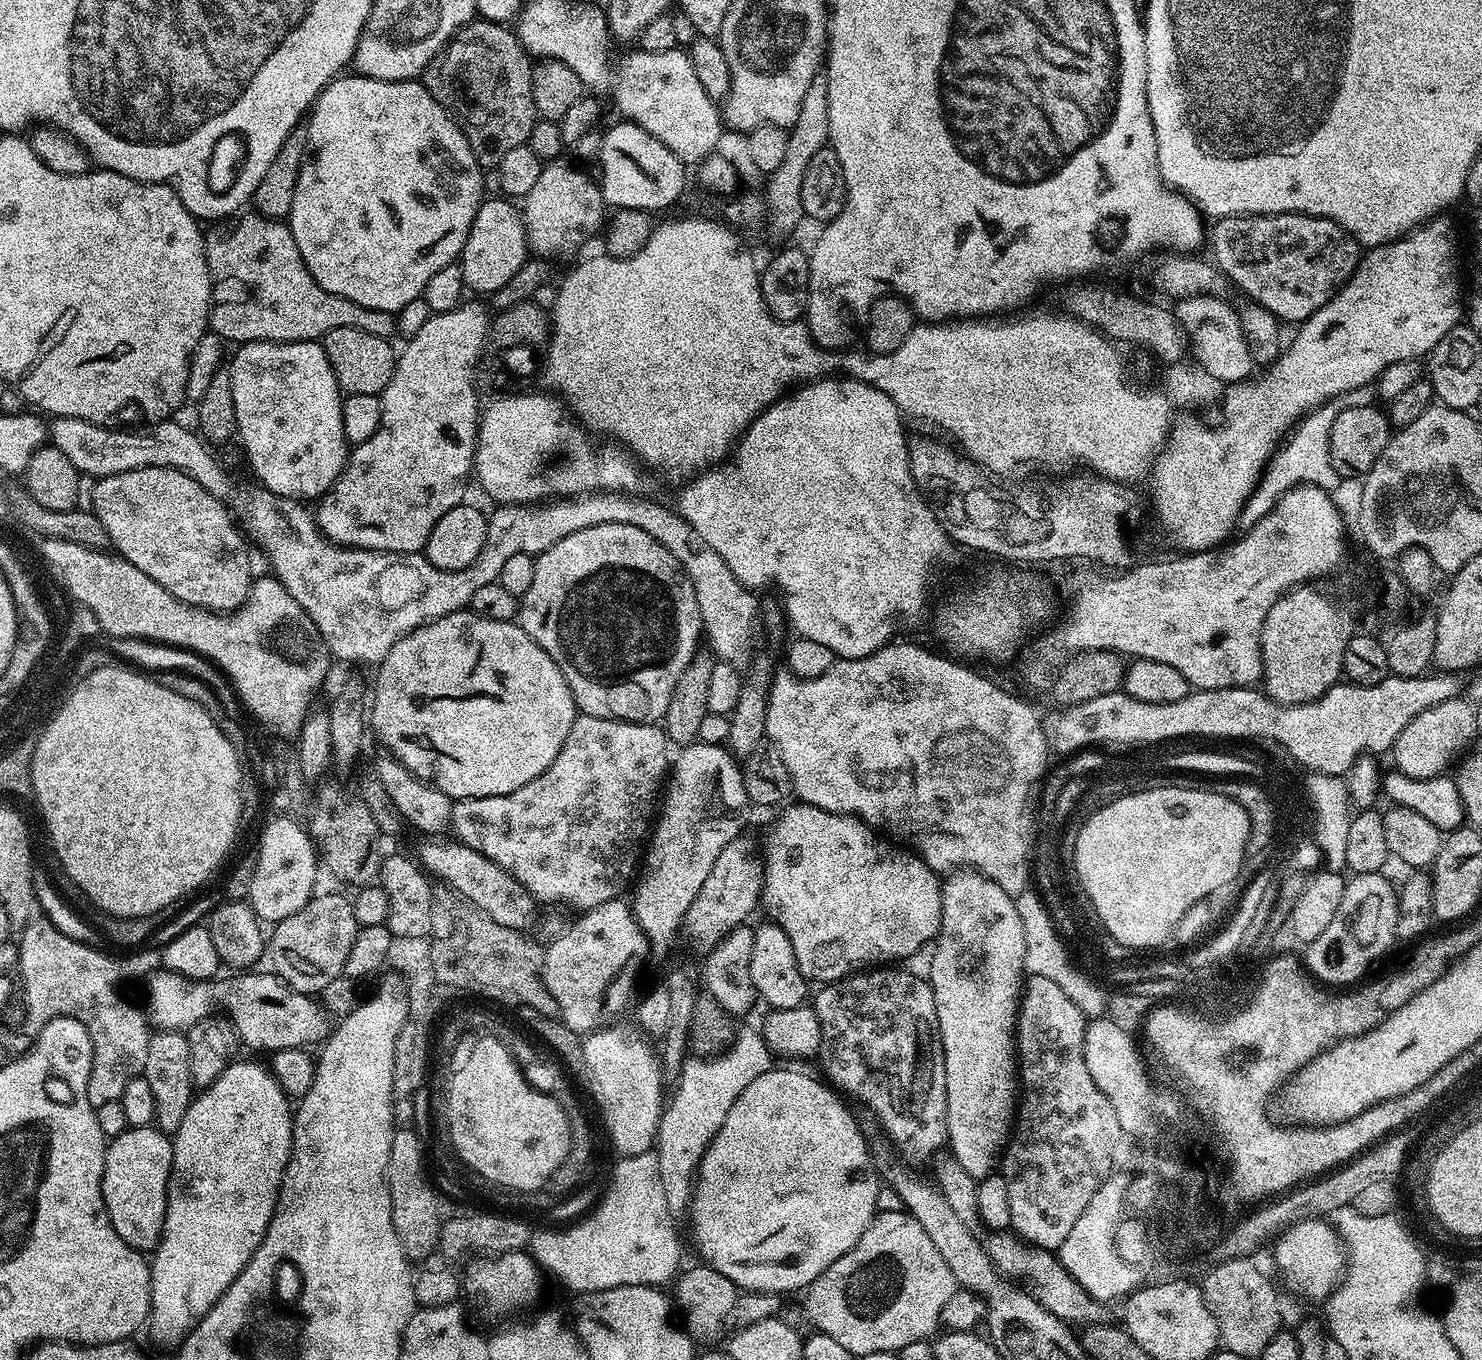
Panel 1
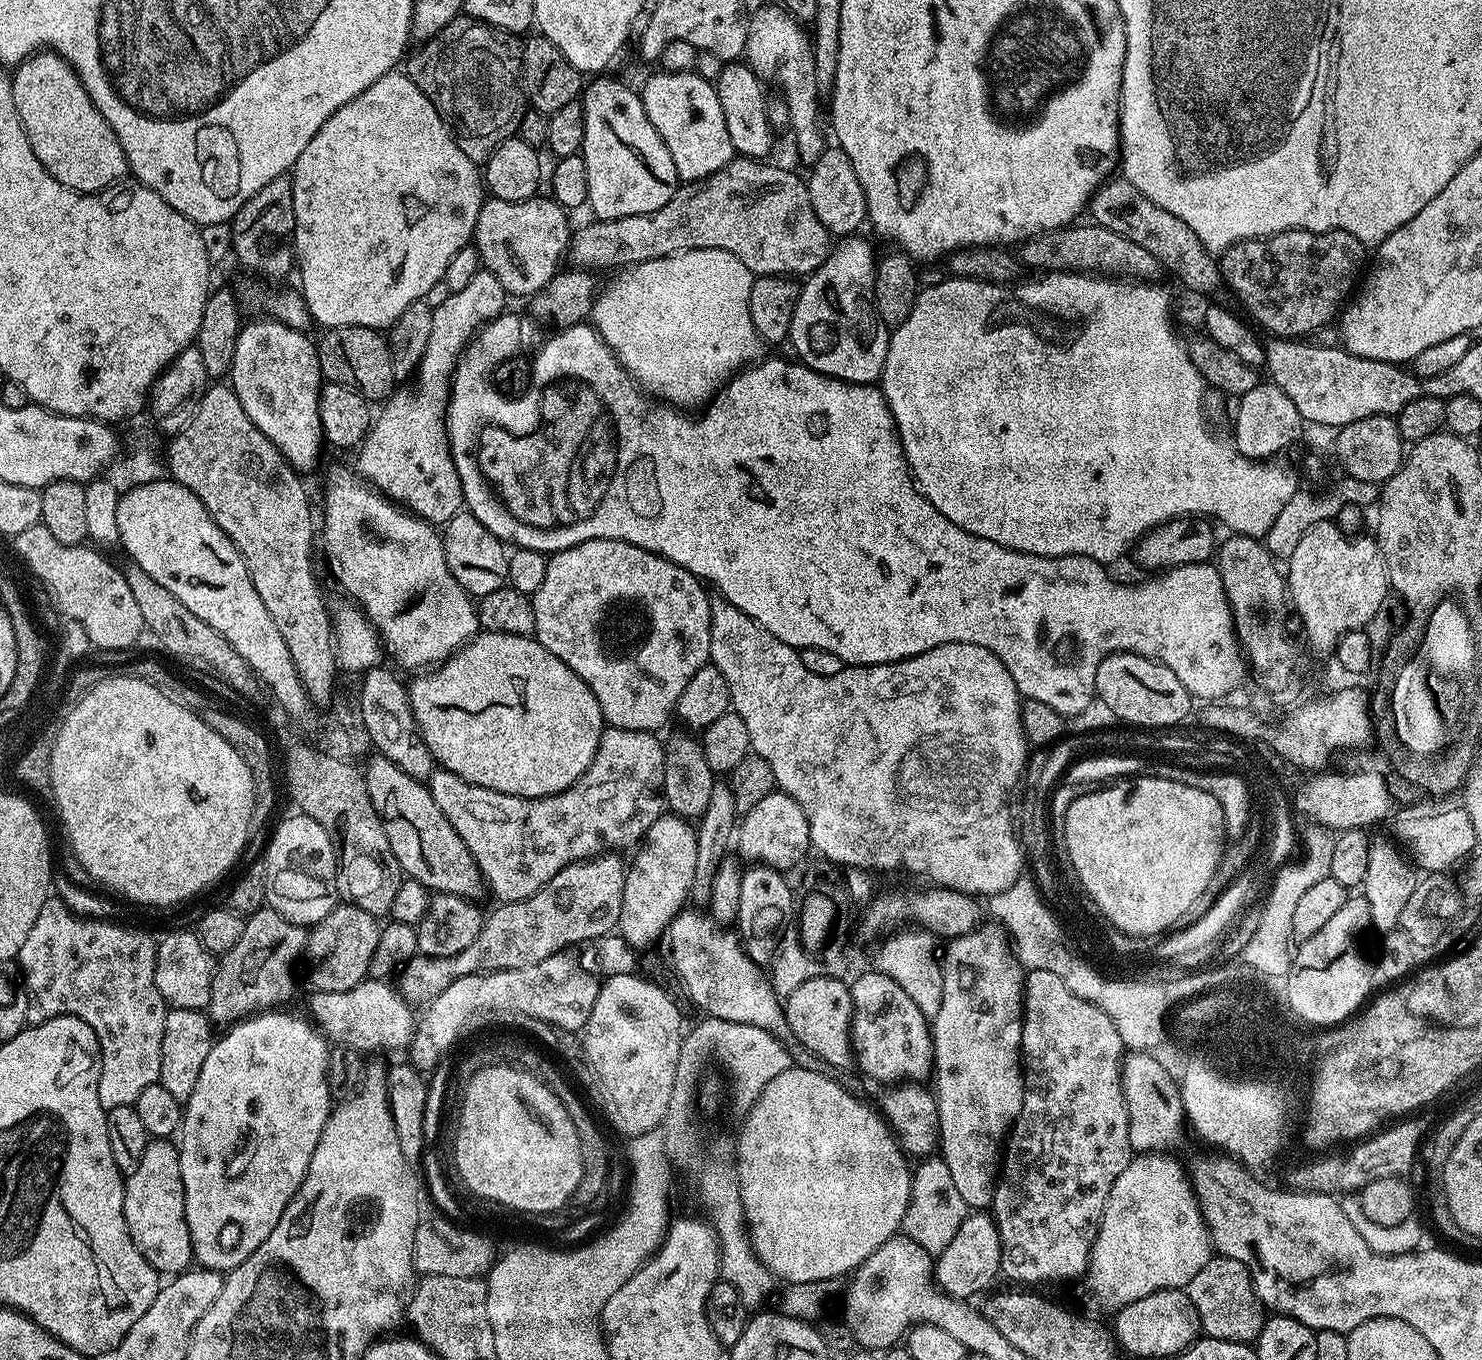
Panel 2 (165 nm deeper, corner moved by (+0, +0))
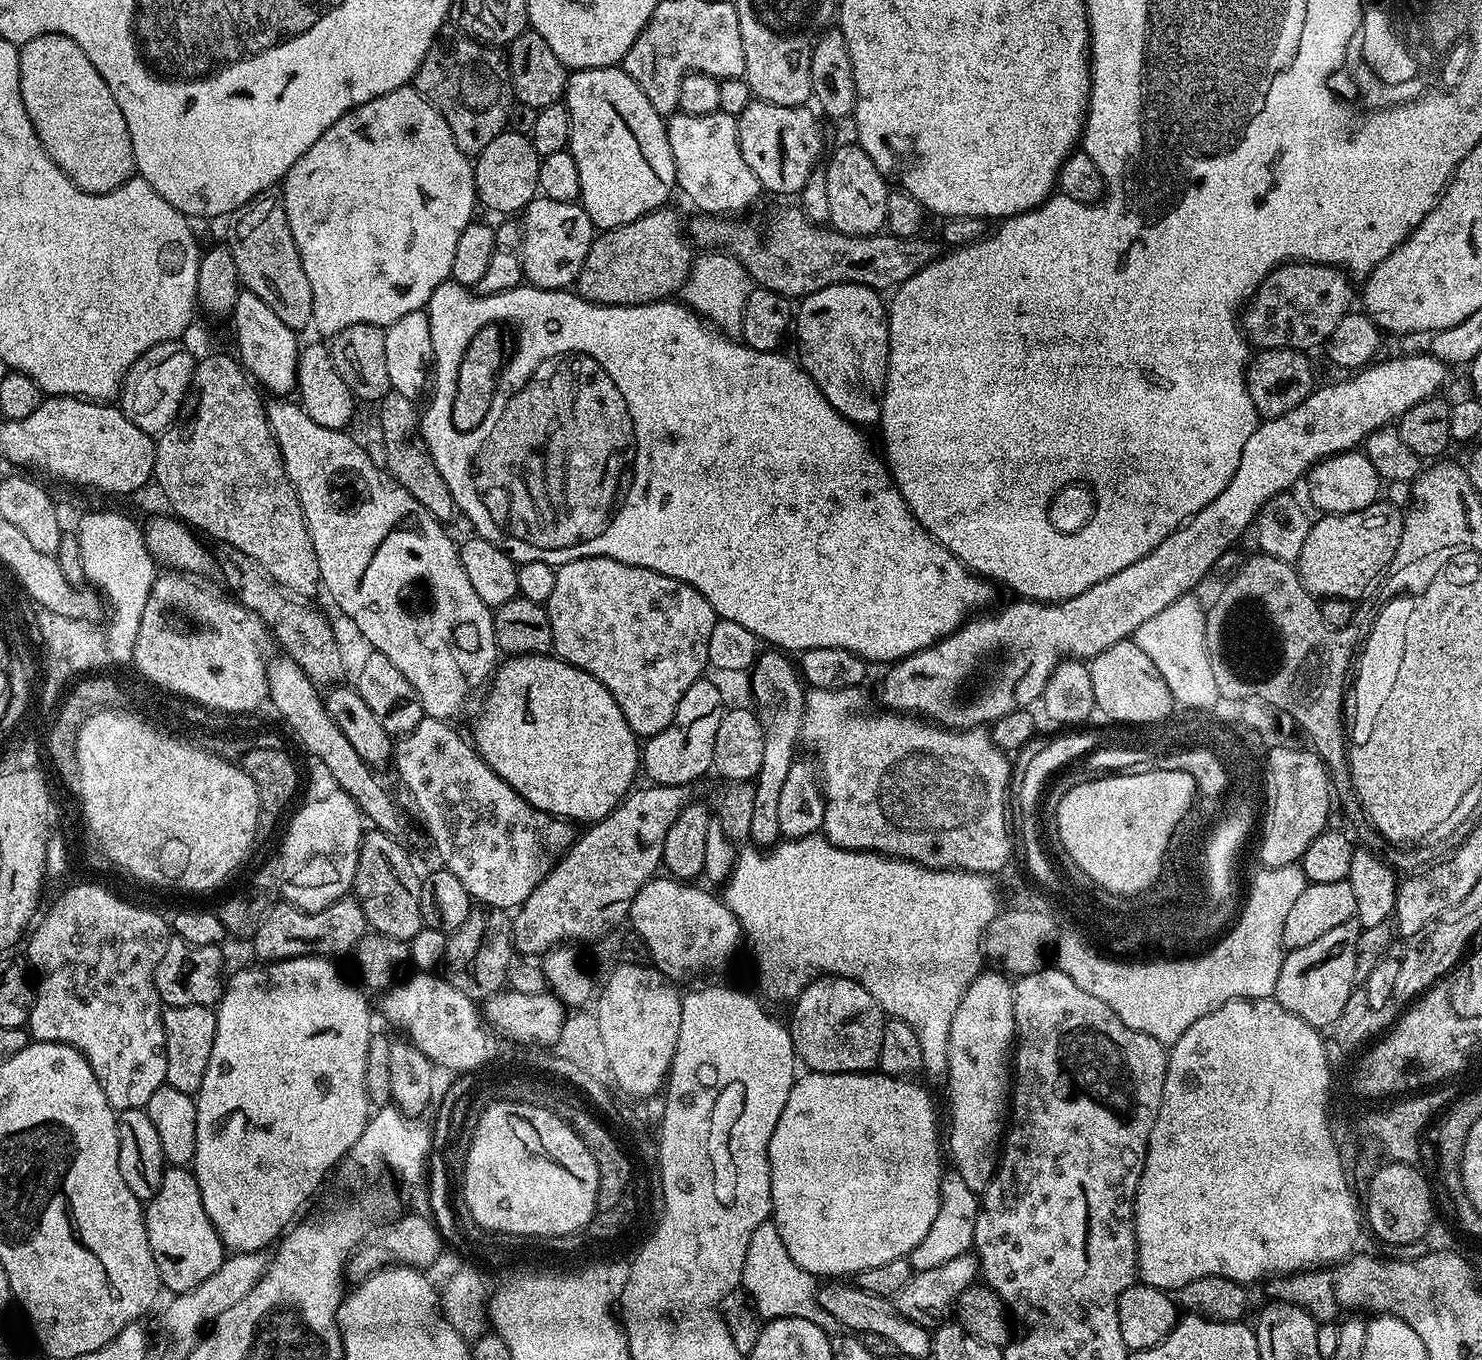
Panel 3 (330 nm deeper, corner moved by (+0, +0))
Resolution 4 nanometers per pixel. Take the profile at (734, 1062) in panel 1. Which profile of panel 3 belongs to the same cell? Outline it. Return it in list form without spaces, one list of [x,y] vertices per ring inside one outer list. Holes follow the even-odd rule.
[[[760,1224],[758,1230],[754,1230],[750,1246],[746,1246],[746,1262],[740,1278],[743,1291],[752,1297],[765,1321],[777,1320],[783,1316],[806,1318],[806,1322],[814,1322],[814,1326],[826,1333],[832,1334],[837,1331],[836,1320],[820,1301],[817,1277],[802,1270],[798,1262],[790,1258],[776,1224]]]

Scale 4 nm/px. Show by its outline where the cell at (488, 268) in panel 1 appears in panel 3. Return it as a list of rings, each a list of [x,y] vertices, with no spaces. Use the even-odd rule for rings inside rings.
[[[541,194],[537,195],[536,199],[530,201],[522,213],[520,261],[524,267],[525,281],[534,288],[571,289],[577,278],[580,277],[580,271],[586,262],[593,239],[594,225],[583,204],[570,201],[554,201]]]

